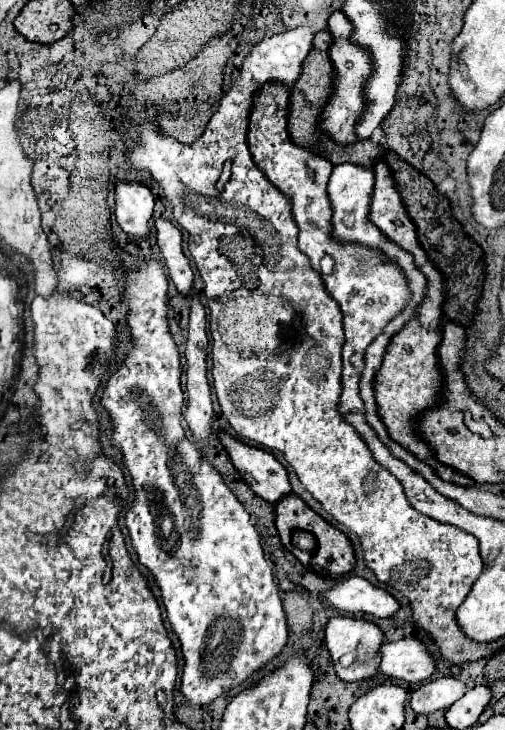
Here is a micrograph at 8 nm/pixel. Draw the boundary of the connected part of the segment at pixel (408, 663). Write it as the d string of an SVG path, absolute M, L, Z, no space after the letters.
M402 638L396 642L382 644L378 654L378 674L406 680L410 684L428 680L436 668L426 646L416 638Z

